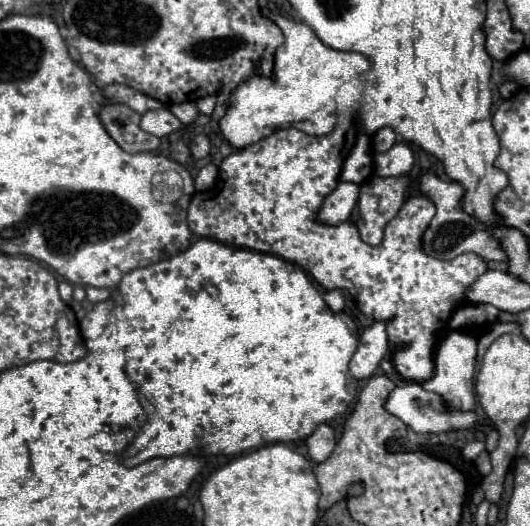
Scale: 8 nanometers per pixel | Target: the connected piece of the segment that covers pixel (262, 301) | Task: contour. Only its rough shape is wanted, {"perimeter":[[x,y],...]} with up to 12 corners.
{"perimeter":[[203,238],[113,318],[155,412],[127,468],[303,440],[357,324],[301,266]]}

